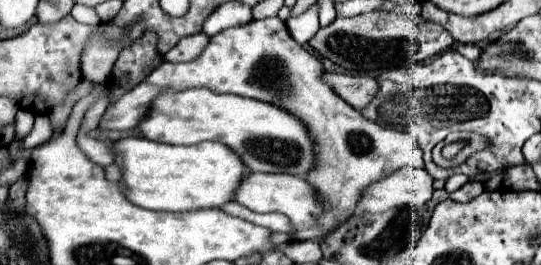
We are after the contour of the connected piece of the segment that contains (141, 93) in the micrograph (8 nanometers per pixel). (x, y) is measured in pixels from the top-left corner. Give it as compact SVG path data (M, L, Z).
M278 17L254 19L240 27L230 27L214 35L204 53L190 63L164 61L154 73L106 109L100 129L134 129L142 123L154 99L164 89L184 91L208 87L214 93L234 93L278 105L302 119L316 141L316 167L308 181L320 193L328 211L318 219L324 227L338 227L354 213L364 189L402 167L424 167L422 149L416 137L376 125L346 105L324 81L320 61L296 43L286 23Z

